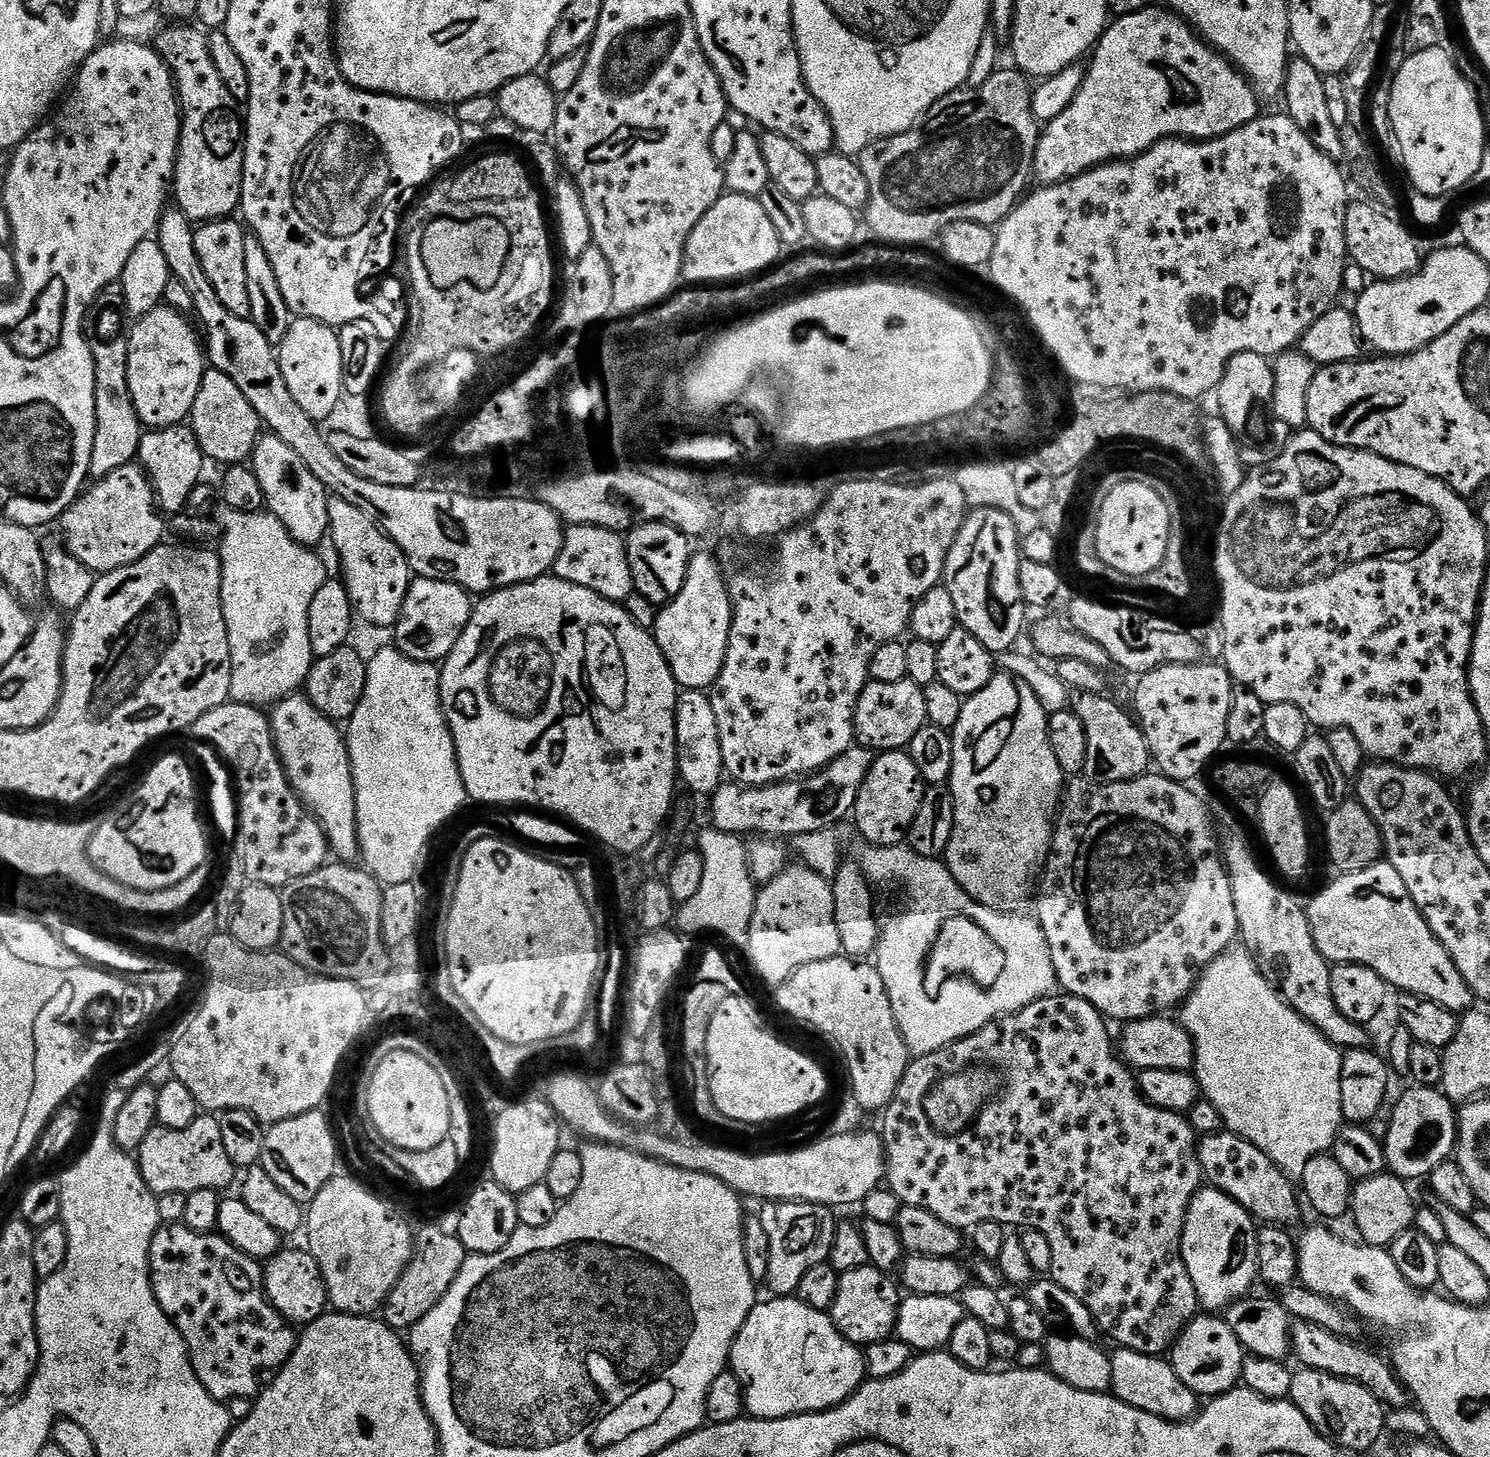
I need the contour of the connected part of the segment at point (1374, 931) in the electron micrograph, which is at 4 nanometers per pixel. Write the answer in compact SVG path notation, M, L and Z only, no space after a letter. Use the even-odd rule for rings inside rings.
M1377 862L1337 877L1306 904L1314 946L1329 965L1361 964L1377 972L1393 989L1438 1002L1438 1006L1457 1014L1473 1007L1470 986L1422 918L1418 906L1414 906L1414 898L1410 898L1410 890L1406 890L1406 882L1402 882L1394 866Z

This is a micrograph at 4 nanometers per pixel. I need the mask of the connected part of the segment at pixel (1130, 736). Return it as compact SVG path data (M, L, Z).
M1076 692L1070 700L1071 711L1082 718L1086 726L1086 766L1083 775L1093 784L1117 784L1134 780L1149 771L1148 743L1139 723L1128 716L1108 697L1099 692Z

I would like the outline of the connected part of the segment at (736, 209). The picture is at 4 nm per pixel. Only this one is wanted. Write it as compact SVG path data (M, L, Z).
M721 196L706 214L702 214L702 222L694 226L694 234L686 242L684 255L683 279L692 286L712 286L717 282L736 282L741 278L751 278L775 265L781 259L782 245L778 238L778 230L774 230L766 210L762 210L759 199L755 196Z

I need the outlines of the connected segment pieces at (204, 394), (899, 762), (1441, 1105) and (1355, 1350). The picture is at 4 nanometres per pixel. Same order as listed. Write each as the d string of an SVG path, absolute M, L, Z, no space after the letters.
M209 367L202 378L198 398L194 398L190 426L209 461L217 460L221 466L243 464L251 457L257 440L262 435L262 425L254 406L246 402L246 394L234 386L226 374Z
M907 751L879 753L870 766L870 774L866 774L866 782L862 782L862 790L858 790L854 809L856 828L868 839L867 843L877 848L904 844L914 818L918 818L918 806L922 806L925 787L918 766L914 766Z
M1412 1086L1400 1096L1397 1104L1391 1105L1392 1117L1388 1119L1389 1133L1382 1141L1387 1171L1393 1176L1413 1182L1419 1176L1431 1177L1438 1166L1449 1163L1456 1150L1457 1109L1439 1087Z
M1296 1322L1292 1326L1291 1355L1297 1356L1303 1367L1322 1370L1326 1374L1341 1376L1343 1380L1358 1382L1366 1386L1366 1390L1370 1390L1370 1394L1374 1394L1374 1398L1378 1398L1381 1404L1389 1409L1405 1407L1406 1389L1397 1376L1395 1368L1385 1357L1383 1360L1378 1353L1371 1352L1366 1345L1356 1343L1360 1342L1353 1342L1338 1334L1330 1334L1330 1330L1322 1330L1322 1326L1314 1326L1310 1322Z

